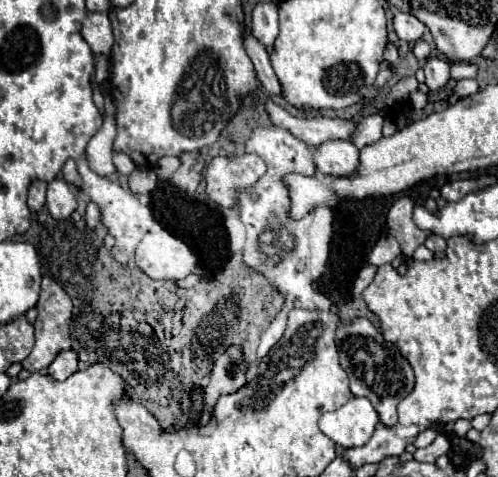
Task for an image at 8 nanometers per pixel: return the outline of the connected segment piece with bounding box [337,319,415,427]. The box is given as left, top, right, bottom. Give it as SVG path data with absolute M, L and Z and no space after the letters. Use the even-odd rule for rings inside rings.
M353 319L337 329L337 347L341 357L341 367L347 371L351 381L351 393L355 397L367 397L383 425L393 427L397 423L397 403L405 399L415 385L415 375L407 359L399 353L393 343L387 343L381 331L367 319Z

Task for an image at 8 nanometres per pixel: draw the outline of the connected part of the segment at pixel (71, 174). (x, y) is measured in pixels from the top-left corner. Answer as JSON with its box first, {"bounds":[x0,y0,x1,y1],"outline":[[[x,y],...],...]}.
{"bounds":[61,159,81,187],"outline":[[[67,159],[65,161],[65,165],[63,165],[63,169],[61,169],[61,177],[69,183],[69,185],[73,185],[73,187],[81,187],[81,175],[79,175],[79,171],[77,171],[77,163],[73,161],[73,159]]]}

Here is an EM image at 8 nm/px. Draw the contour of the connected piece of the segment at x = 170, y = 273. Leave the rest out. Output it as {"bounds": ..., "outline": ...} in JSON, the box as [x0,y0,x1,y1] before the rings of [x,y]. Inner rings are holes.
{"bounds":[135,229,199,281],"outline":[[[161,229],[143,237],[135,251],[135,263],[151,279],[179,281],[197,269],[199,255],[185,239]]]}

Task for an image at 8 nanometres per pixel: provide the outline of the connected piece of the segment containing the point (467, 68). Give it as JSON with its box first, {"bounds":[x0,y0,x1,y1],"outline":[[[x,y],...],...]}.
{"bounds":[450,63,478,81],"outline":[[[451,63],[450,77],[456,81],[461,79],[474,79],[477,73],[478,68],[474,63]]]}

